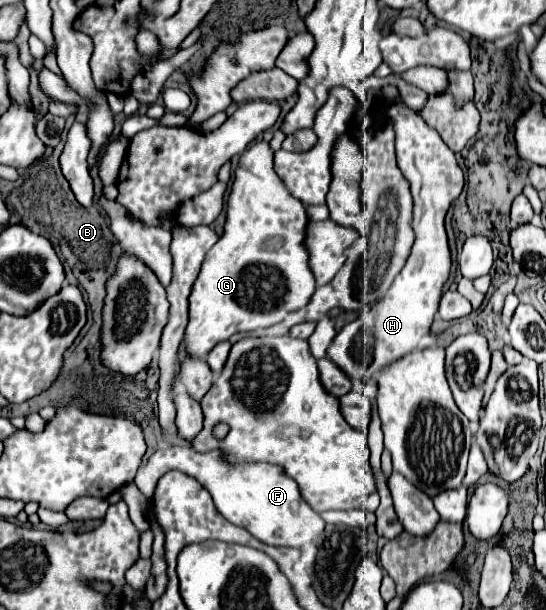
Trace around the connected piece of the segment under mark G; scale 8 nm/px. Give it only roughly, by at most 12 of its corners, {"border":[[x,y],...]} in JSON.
{"border":[[254,141],[190,293],[182,347],[308,305],[306,209]]}

